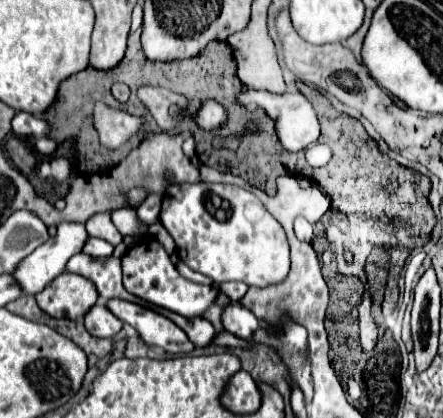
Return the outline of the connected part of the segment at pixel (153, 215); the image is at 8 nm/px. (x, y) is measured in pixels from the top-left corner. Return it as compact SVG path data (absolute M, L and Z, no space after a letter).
M151 195L143 201L143 205L137 209L137 215L143 223L153 225L159 221L159 211L161 211L161 195Z

